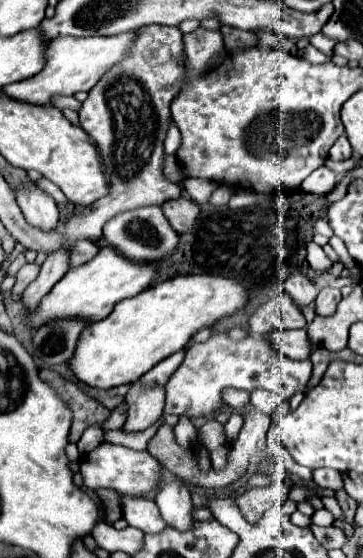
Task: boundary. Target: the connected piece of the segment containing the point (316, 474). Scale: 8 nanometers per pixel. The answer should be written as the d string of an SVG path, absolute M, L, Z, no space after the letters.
M326 467L313 470L313 481L318 488L333 491L343 489L344 485L340 473Z

